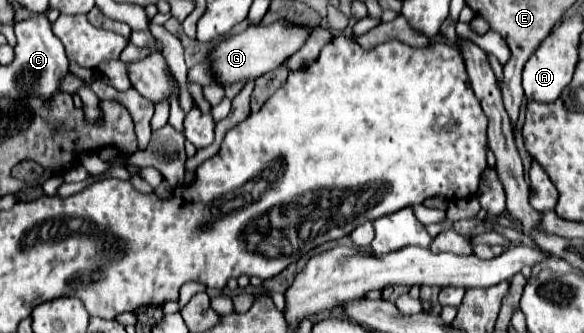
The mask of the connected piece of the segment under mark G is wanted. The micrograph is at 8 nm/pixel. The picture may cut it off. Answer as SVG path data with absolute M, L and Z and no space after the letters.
M278 20L266 26L250 26L244 32L236 36L226 36L220 40L216 50L210 56L210 66L216 74L216 78L226 86L236 80L256 80L274 68L278 68L286 58L290 58L294 52L298 52L308 36L312 34L312 28L308 26L296 26L286 20Z

